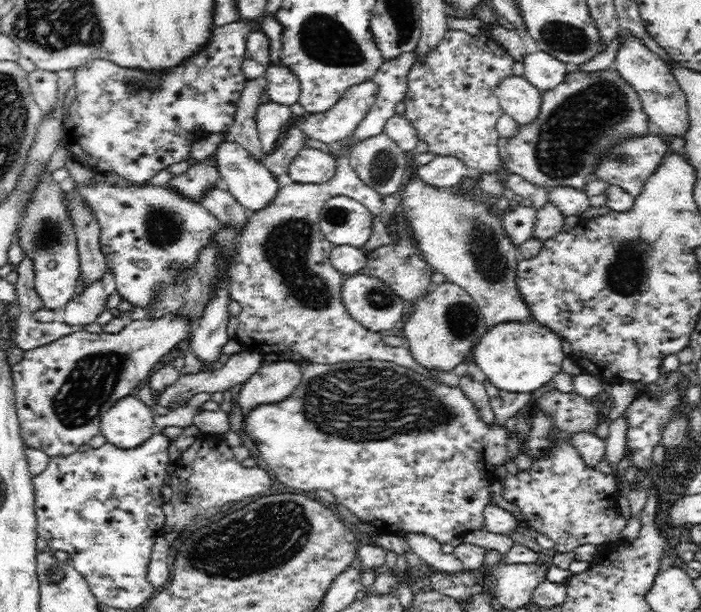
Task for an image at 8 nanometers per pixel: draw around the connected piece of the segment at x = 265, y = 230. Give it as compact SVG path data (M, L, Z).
M416 50L405 53L392 61L386 61L380 66L376 75L371 78L378 85L378 94L374 106L368 111L355 134L344 140L340 148L340 154L336 159L336 172L327 183L307 186L304 183L291 183L279 188L275 197L260 210L250 212L250 218L242 228L242 236L238 239L236 256L232 258L229 271L228 293L230 298L242 307L238 314L238 330L235 330L235 340L241 343L244 351L260 352L260 354L272 354L272 352L296 352L303 358L318 364L352 362L364 360L382 360L395 362L400 366L425 375L427 378L436 379L430 371L422 366L405 346L394 347L382 341L382 331L368 330L359 322L356 322L345 309L341 301L341 284L344 276L336 270L329 259L333 244L326 240L324 233L319 228L321 208L329 198L334 195L348 195L362 203L372 216L385 216L383 196L371 189L349 165L348 151L352 143L362 142L366 138L372 138L384 132L387 120L396 115L396 104L402 101L407 91L407 77L416 64Z

